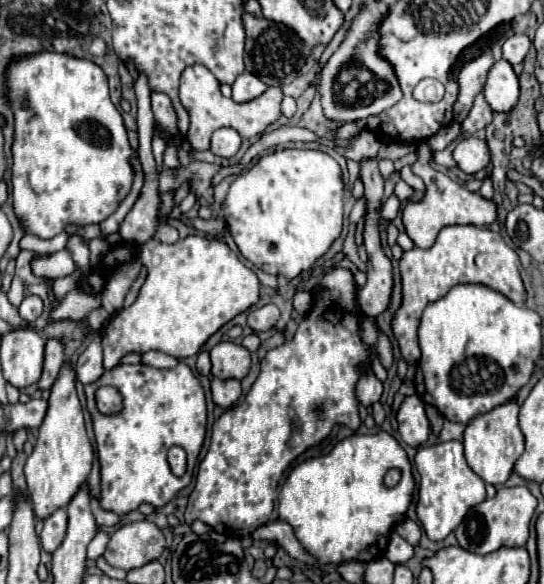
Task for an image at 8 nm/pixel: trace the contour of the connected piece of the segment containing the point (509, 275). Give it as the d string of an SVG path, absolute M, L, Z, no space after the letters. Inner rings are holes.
M473 224L445 226L431 248L427 250L413 248L409 252L403 252L399 270L403 280L403 304L393 316L393 334L399 342L403 358L411 364L415 364L421 358L417 328L419 328L423 308L429 302L443 298L453 286L485 284L501 292L503 296L507 296L517 306L525 306L527 294L519 276L519 256L515 254L513 248L505 244L505 240L497 232L489 228L479 228Z

